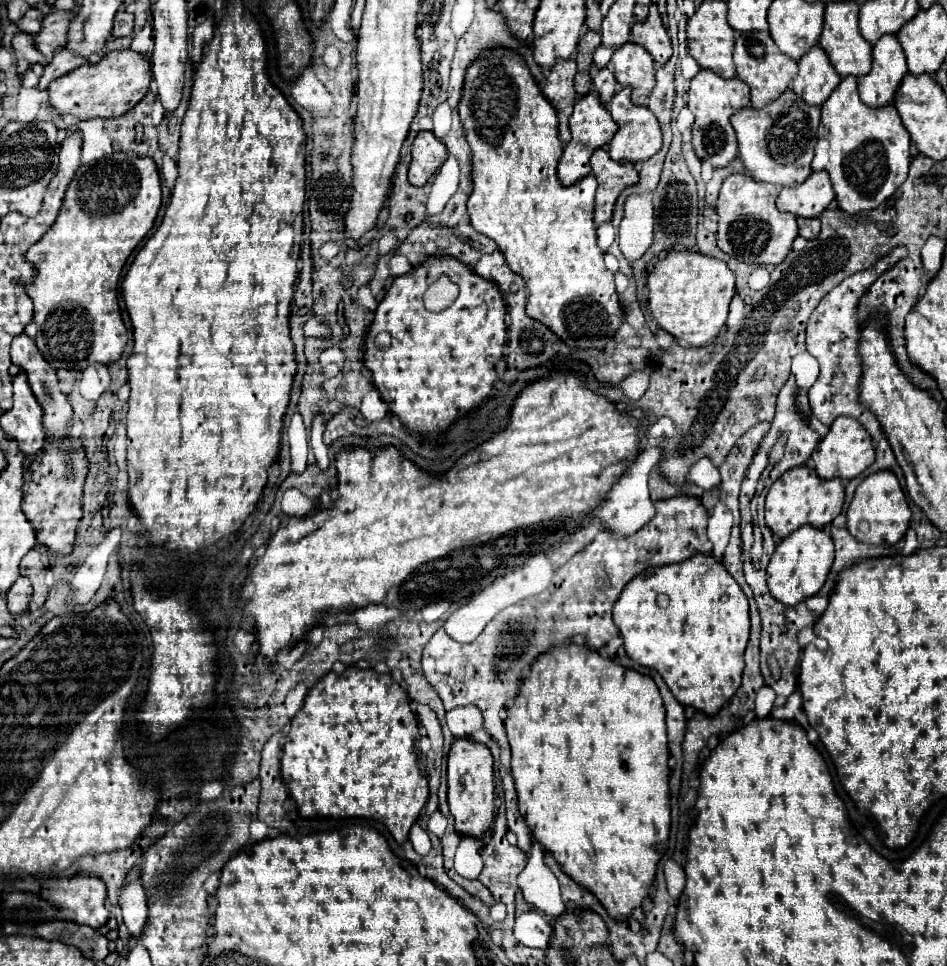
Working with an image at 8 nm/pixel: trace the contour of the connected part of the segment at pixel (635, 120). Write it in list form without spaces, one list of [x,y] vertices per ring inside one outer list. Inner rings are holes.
[[[622,88],[620,92],[614,94],[614,98],[608,104],[608,110],[610,110],[614,122],[620,126],[616,136],[612,138],[612,142],[608,146],[608,154],[610,154],[612,160],[638,162],[638,160],[650,158],[652,154],[656,154],[662,148],[662,132],[660,132],[656,116],[646,106],[634,104],[632,98],[630,98],[630,90],[628,88]]]

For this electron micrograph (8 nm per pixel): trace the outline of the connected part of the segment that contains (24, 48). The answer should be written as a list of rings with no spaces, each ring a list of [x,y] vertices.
[[[18,32],[12,40],[12,48],[14,48],[16,58],[18,58],[18,74],[20,76],[32,64],[42,64],[42,66],[48,64],[48,58],[42,52],[38,52],[34,40],[36,40],[36,34],[28,34],[28,32]]]

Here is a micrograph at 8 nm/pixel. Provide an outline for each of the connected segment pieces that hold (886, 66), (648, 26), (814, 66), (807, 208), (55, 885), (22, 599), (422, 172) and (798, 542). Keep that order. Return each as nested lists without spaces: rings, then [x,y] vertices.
[[[886,34],[882,36],[874,46],[872,46],[872,68],[866,76],[858,78],[858,92],[864,104],[876,108],[876,106],[884,106],[884,104],[892,104],[894,100],[894,92],[900,84],[900,80],[904,78],[904,74],[908,72],[906,68],[906,56],[904,50],[900,48],[900,42],[894,34]]]
[[[650,4],[650,14],[644,22],[636,22],[632,26],[630,42],[644,46],[658,64],[664,64],[672,56],[670,36],[666,34],[666,28],[662,24],[656,4]]]
[[[818,44],[798,60],[798,68],[800,70],[792,82],[792,90],[808,104],[820,106],[840,82],[828,54],[822,52]]]
[[[812,172],[804,182],[780,190],[776,206],[804,218],[816,218],[834,200],[834,188],[828,172]]]
[[[76,874],[74,878],[58,878],[58,880],[48,880],[44,884],[42,890],[42,898],[46,898],[48,902],[52,902],[58,908],[58,916],[62,920],[72,920],[78,924],[86,924],[92,928],[102,926],[110,912],[106,908],[106,888],[104,882],[100,878],[94,876],[84,876],[84,874]]]
[[[18,578],[12,584],[12,588],[8,590],[8,594],[6,594],[6,602],[8,602],[10,614],[18,616],[20,612],[24,612],[28,608],[30,600],[32,600],[32,586],[28,584],[26,578]]]
[[[418,132],[412,144],[412,162],[408,180],[414,186],[424,186],[446,160],[446,146],[432,132]]]
[[[814,526],[798,528],[776,546],[776,552],[770,558],[770,564],[766,568],[770,594],[786,606],[796,606],[804,602],[808,596],[814,596],[822,588],[832,562],[834,562],[834,542],[830,534]]]

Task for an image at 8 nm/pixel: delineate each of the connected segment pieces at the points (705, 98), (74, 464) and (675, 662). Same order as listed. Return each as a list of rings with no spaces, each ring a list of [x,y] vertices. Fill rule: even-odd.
[[[700,68],[700,72],[690,80],[688,98],[690,98],[688,108],[692,110],[696,118],[694,128],[692,128],[692,144],[694,144],[696,154],[702,160],[708,160],[712,166],[726,166],[738,154],[736,132],[730,124],[730,116],[738,108],[744,108],[744,104],[750,104],[748,84],[742,82],[738,76],[722,78],[722,76],[716,76],[708,68]]]
[[[44,446],[32,464],[24,472],[24,514],[36,530],[38,544],[50,548],[52,554],[70,554],[74,546],[74,534],[82,516],[82,486],[88,472],[84,452],[76,446],[76,452],[66,456],[58,454],[56,446]]]
[[[698,552],[678,564],[664,564],[654,568],[650,574],[638,574],[632,578],[614,604],[614,624],[624,638],[628,656],[640,666],[658,670],[674,698],[686,706],[694,706],[696,710],[714,716],[740,686],[744,670],[742,654],[750,632],[748,600],[724,564],[710,554]],[[658,594],[666,594],[670,598],[666,608],[658,606]],[[722,594],[728,594],[728,602],[720,602]]]

